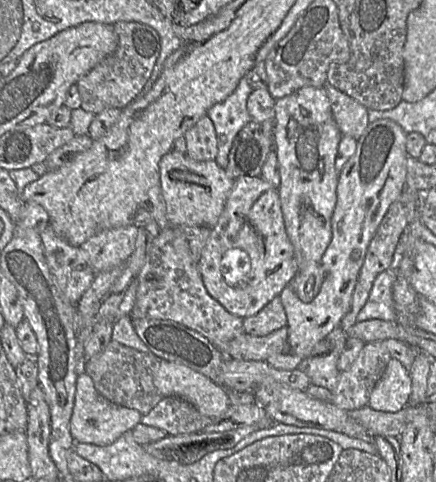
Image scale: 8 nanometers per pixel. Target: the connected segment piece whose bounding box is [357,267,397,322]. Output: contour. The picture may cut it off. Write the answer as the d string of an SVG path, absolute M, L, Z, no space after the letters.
M390 267L376 277L366 304L357 315L357 322L397 319L392 292L396 280L394 270L394 267Z

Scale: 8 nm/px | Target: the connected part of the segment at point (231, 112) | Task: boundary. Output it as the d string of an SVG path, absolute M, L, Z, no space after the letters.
M243 77L224 101L207 111L206 115L212 120L217 137L218 153L215 161L223 169L228 165L228 155L234 138L252 120L247 110L247 99L252 91L253 88Z

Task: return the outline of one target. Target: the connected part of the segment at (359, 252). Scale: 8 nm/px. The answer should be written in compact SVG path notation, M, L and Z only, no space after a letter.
M380 119L369 123L361 137L357 140L356 152L347 161L338 173L337 202L331 219L332 239L322 257L324 280L317 296L309 303L302 302L289 283L279 294L284 307L288 331L288 354L275 354L266 362L279 370L294 370L306 358L311 357L314 347L339 326L342 318L347 314L358 276L363 265L368 246L375 235L381 221L387 213L390 205L401 194L407 175L406 150L407 133L396 122L390 119Z

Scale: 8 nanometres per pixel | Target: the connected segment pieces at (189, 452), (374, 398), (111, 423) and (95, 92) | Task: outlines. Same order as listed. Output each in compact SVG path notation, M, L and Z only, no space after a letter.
M267 417L256 424L226 432L198 432L167 436L146 445L144 448L147 453L158 459L188 465L197 462L203 456L215 450L232 448L247 435L267 428L273 423L275 422Z
M392 357L372 390L367 406L377 411L398 412L408 405L411 392L409 371L398 359Z
M84 372L77 377L73 412L70 419L70 432L75 442L98 446L114 442L126 431L133 430L141 421L142 414L137 410L115 404L101 396L93 380Z
M119 21L113 24L113 28L118 36L116 50L76 83L81 108L95 115L109 108L124 109L140 96L160 53L160 37L152 27L139 22Z

